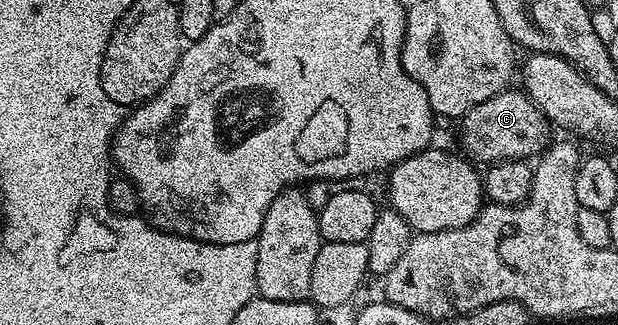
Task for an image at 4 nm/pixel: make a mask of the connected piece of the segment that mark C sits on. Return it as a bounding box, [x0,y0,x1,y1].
[458,88,553,164]

